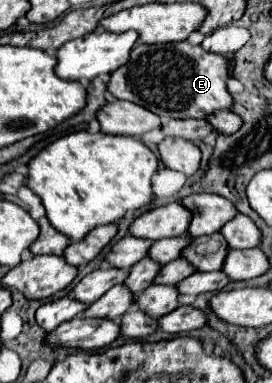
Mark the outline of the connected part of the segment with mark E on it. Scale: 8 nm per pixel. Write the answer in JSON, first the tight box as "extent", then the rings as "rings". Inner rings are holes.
{"extent":[108,42,232,120],"rings":[[[182,42],[140,44],[134,46],[124,66],[110,74],[108,92],[114,98],[134,102],[162,120],[168,118],[206,118],[216,110],[232,106],[232,96],[226,90],[228,60],[224,56],[202,50],[200,46]]]}

